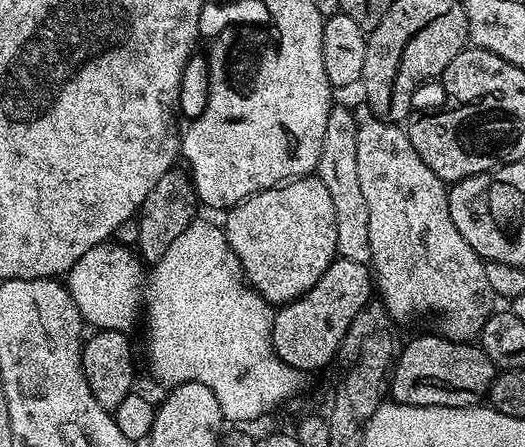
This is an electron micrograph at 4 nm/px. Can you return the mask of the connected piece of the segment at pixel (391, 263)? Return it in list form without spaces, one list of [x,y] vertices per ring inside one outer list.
[[[373,117],[367,120],[367,123],[358,123],[356,174],[360,190],[364,193],[364,205],[368,205],[368,245],[372,245],[369,266],[376,280],[377,294],[378,291],[382,294],[379,295],[380,301],[391,320],[414,319],[429,311],[439,311],[442,314],[440,331],[446,338],[461,343],[477,340],[492,314],[492,292],[486,276],[486,263],[472,249],[472,245],[460,237],[460,229],[452,225],[447,184],[436,177],[436,173],[432,173],[424,161],[420,161],[420,153],[412,149],[412,141],[399,124],[385,123]]]

